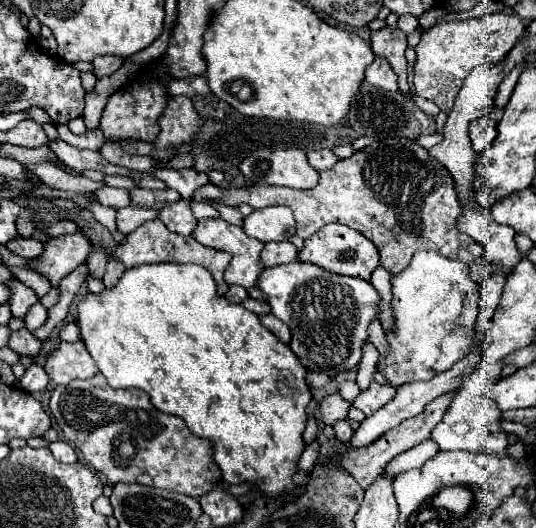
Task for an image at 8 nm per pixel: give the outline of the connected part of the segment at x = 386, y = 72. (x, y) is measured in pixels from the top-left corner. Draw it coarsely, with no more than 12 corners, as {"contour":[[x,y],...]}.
{"contour":[[376,56],[366,68],[372,86],[398,90],[396,74],[384,58]]}

